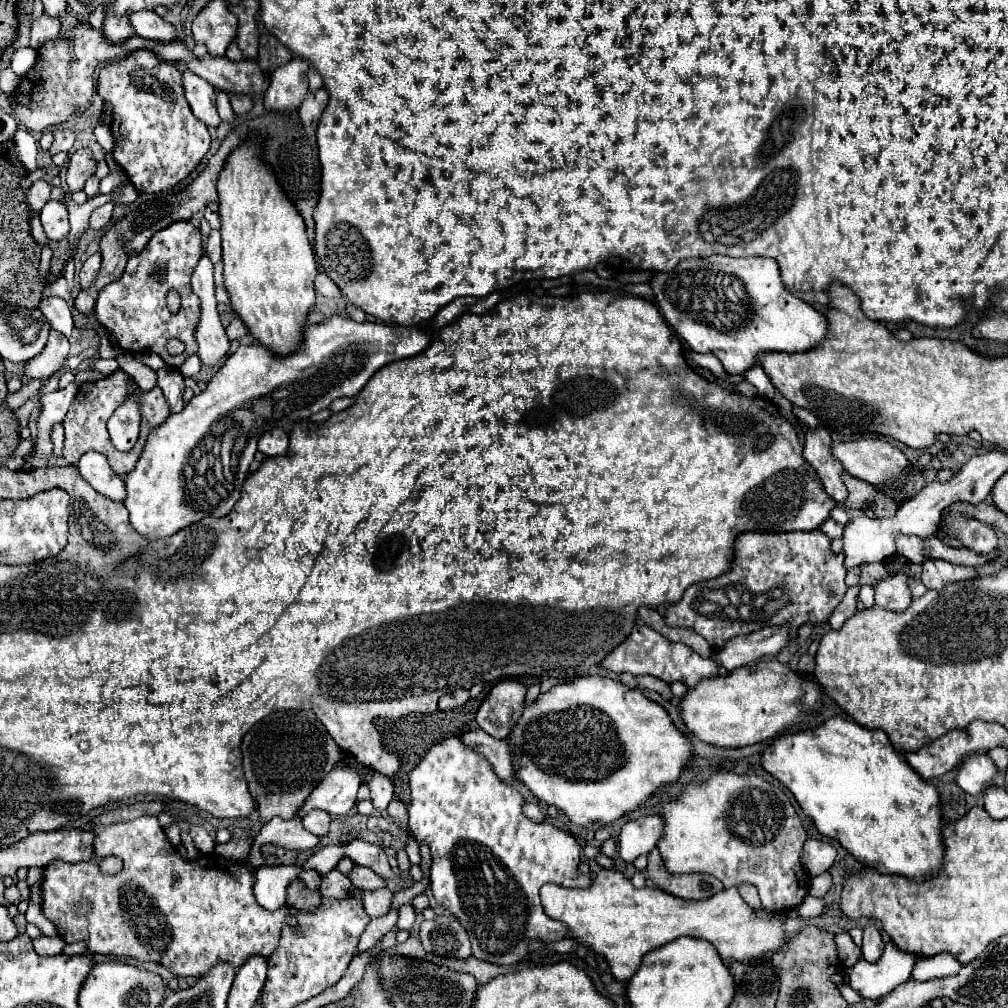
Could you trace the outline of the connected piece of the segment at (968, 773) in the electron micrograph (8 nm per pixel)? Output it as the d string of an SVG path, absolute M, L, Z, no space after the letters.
M976 753L964 759L964 763L958 767L956 783L964 793L970 793L972 797L984 795L988 787L994 785L994 777L998 773L998 767L986 753Z

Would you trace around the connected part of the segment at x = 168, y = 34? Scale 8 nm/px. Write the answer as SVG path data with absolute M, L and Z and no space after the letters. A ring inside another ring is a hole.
M138 11L130 17L130 23L132 23L134 31L144 39L158 41L158 43L172 43L178 39L174 25L166 23L154 11Z

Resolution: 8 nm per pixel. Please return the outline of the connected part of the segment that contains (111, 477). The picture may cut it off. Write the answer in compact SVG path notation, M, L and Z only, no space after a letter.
M88 451L80 457L78 461L78 471L80 475L102 495L106 495L112 501L122 501L126 491L124 491L124 481L120 475L116 475L110 467L104 455Z

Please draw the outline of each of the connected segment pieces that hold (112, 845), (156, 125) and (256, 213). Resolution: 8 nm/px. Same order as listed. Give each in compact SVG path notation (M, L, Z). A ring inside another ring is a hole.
M144 815L128 823L98 825L94 827L94 831L94 849L100 849L100 857L118 855L124 861L124 867L118 875L102 875L96 861L54 861L44 871L42 913L56 925L58 935L66 943L76 943L82 939L86 941L90 953L126 957L130 955L140 961L156 961L174 975L200 979L220 961L228 963L236 973L244 965L244 959L250 959L252 955L262 955L264 959L268 959L268 955L272 955L272 951L276 951L278 947L282 925L294 925L296 921L290 905L278 907L274 913L270 913L256 903L252 895L256 867L252 867L250 863L228 861L214 853L184 861L166 839L156 815ZM80 897L86 897L92 903L92 913L88 917L74 915L74 903Z
M138 49L126 55L120 61L108 63L98 75L98 95L102 101L112 103L112 133L114 133L114 149L112 157L122 167L130 183L140 193L158 193L172 189L186 175L190 175L200 159L210 149L210 135L204 123L200 123L184 99L182 85L182 69L176 63L168 63L160 59L150 49Z
M250 139L238 147L226 161L224 171L218 177L220 193L220 233L222 233L222 263L224 263L224 287L230 295L230 305L236 317L246 325L250 335L276 357L288 357L296 353L304 343L304 329L308 313L316 303L314 279L318 275L314 251L308 243L306 227L294 205L284 197L276 177L260 159L260 145Z

